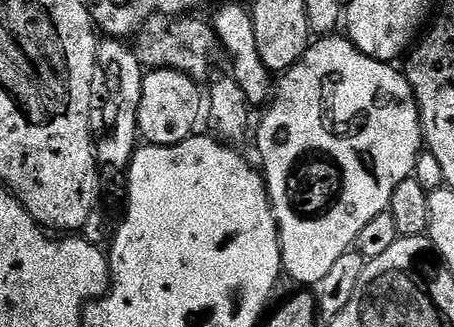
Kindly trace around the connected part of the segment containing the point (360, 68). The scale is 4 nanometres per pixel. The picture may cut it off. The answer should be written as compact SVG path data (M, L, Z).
M333 34L331 36L325 36L317 39L315 42L309 43L306 54L295 66L288 69L287 72L283 73L275 81L274 84L274 99L263 109L264 117L260 120L260 125L255 125L254 136L256 132L256 148L260 151L260 160L264 163L262 167L262 175L264 177L265 184L268 185L268 201L272 204L272 212L276 216L276 224L280 228L280 263L283 271L288 273L290 278L296 281L297 285L300 286L314 286L318 282L322 282L322 278L326 278L326 273L329 272L334 266L334 262L338 262L338 258L342 258L342 254L346 254L355 245L358 234L362 234L362 230L368 223L374 218L378 218L378 214L382 214L388 210L388 203L390 198L394 198L394 190L398 190L398 186L401 182L406 182L415 173L416 160L420 156L422 151L422 133L420 131L420 108L416 104L416 95L412 93L412 87L408 81L407 76L404 75L403 71L399 67L393 66L391 63L383 60L372 60L366 54L362 54L362 50L358 50L352 44L352 41L345 38L340 34Z

